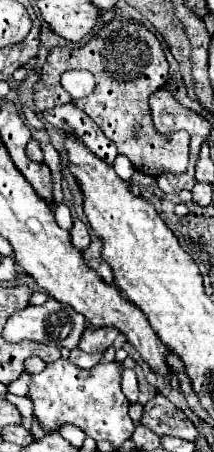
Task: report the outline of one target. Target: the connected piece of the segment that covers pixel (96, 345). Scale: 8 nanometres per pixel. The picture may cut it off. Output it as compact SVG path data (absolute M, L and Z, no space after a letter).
M102 327L102 329L86 329L82 339L80 339L80 349L86 353L104 353L114 339L120 335L118 329L112 327Z

